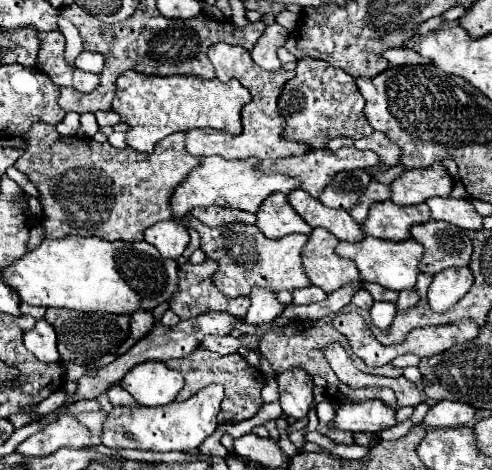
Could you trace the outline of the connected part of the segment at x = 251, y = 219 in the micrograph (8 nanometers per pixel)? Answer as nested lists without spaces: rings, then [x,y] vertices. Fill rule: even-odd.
[[[220,206],[196,208],[196,210],[192,210],[192,216],[212,228],[226,226],[232,222],[240,222],[240,224],[254,224],[256,222],[256,214],[248,214],[242,210],[228,210],[228,208],[220,208]]]

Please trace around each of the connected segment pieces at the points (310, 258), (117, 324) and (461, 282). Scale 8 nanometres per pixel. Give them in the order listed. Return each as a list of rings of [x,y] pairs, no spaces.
[[[316,228],[302,248],[302,266],[310,284],[322,288],[326,294],[360,280],[356,264],[334,254],[336,244],[338,240],[328,230]]]
[[[48,308],[44,318],[48,320],[48,324],[54,326],[58,334],[60,358],[70,360],[74,364],[92,364],[106,354],[114,354],[130,334],[130,316],[128,314],[76,312],[76,310],[64,310],[64,308]]]
[[[450,268],[438,272],[428,288],[428,302],[434,312],[450,310],[474,284],[470,268]]]

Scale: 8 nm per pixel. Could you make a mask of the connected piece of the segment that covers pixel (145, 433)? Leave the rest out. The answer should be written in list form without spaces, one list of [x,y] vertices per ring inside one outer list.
[[[210,384],[208,388],[202,388],[194,396],[190,396],[184,402],[170,402],[166,406],[156,406],[156,408],[146,408],[146,406],[114,406],[104,420],[102,428],[102,444],[108,448],[138,448],[138,450],[154,450],[154,452],[170,452],[170,450],[194,450],[198,448],[208,436],[214,434],[218,426],[218,412],[220,412],[220,402],[224,398],[224,386],[222,384]]]

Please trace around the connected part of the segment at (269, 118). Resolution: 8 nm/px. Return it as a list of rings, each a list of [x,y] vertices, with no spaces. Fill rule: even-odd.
[[[224,42],[214,44],[208,50],[208,56],[214,64],[216,76],[222,82],[236,78],[252,94],[252,100],[242,108],[242,134],[240,136],[232,136],[228,132],[218,132],[218,130],[212,130],[212,128],[208,128],[208,130],[204,130],[204,128],[188,130],[186,132],[186,150],[192,156],[224,156],[226,160],[244,160],[244,158],[264,160],[264,158],[300,156],[300,154],[306,154],[310,150],[304,144],[290,142],[290,140],[284,140],[280,136],[282,130],[284,130],[284,116],[280,116],[280,112],[276,108],[276,102],[278,102],[278,96],[282,92],[282,86],[294,76],[294,72],[288,72],[284,68],[278,68],[278,70],[272,70],[272,72],[262,70],[254,64],[248,50],[244,50],[240,46],[228,46]]]

